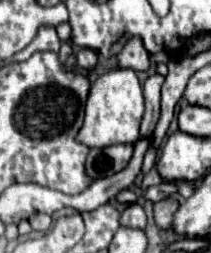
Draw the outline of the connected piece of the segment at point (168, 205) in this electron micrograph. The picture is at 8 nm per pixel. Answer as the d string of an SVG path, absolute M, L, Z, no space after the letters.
M164 198L154 204L154 220L158 228L172 228L172 216L178 210L178 202L174 198Z

